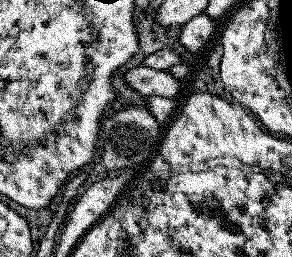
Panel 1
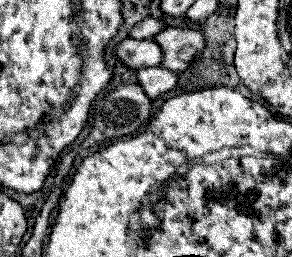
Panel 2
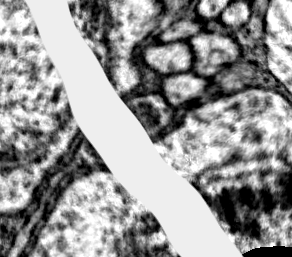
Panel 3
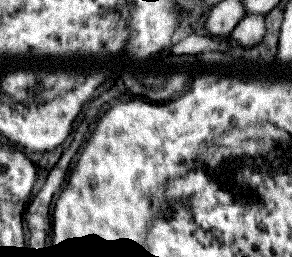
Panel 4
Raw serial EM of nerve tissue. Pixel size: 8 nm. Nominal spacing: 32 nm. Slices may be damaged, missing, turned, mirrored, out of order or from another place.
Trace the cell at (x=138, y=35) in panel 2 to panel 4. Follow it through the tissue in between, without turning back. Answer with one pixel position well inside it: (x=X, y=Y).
(x=196, y=45)

